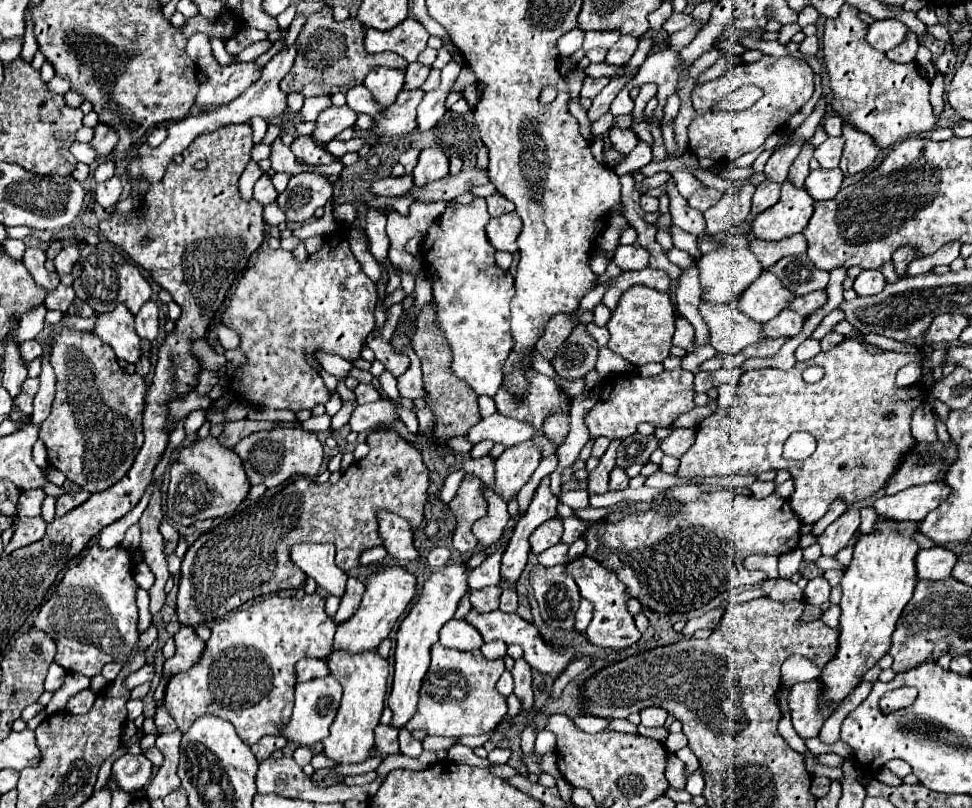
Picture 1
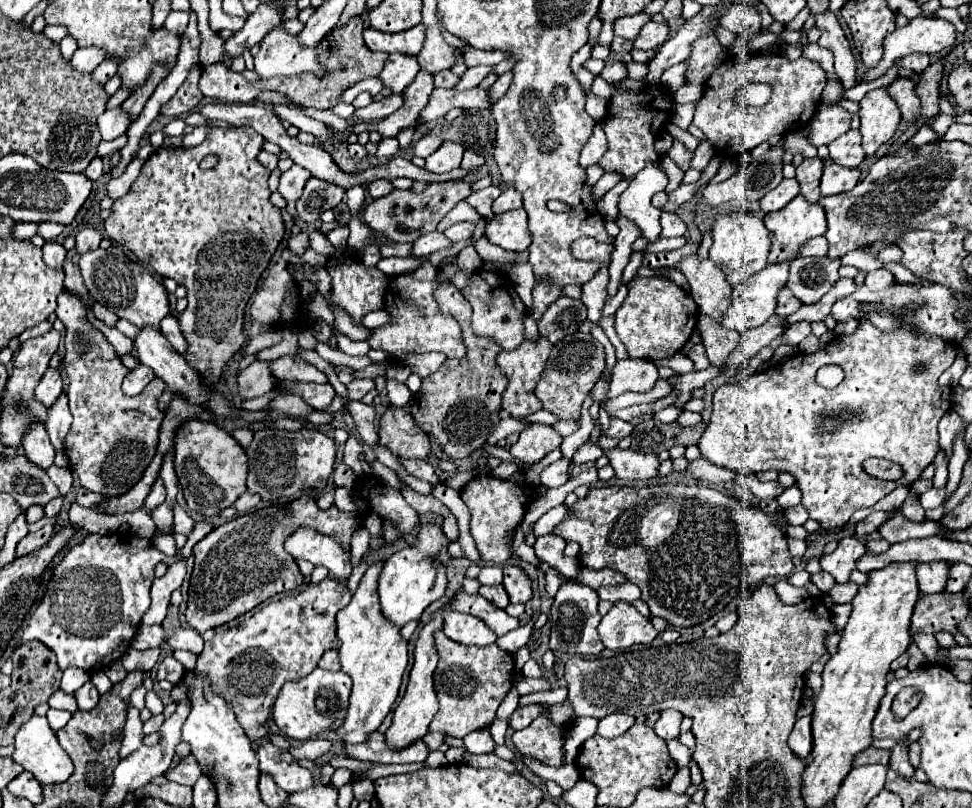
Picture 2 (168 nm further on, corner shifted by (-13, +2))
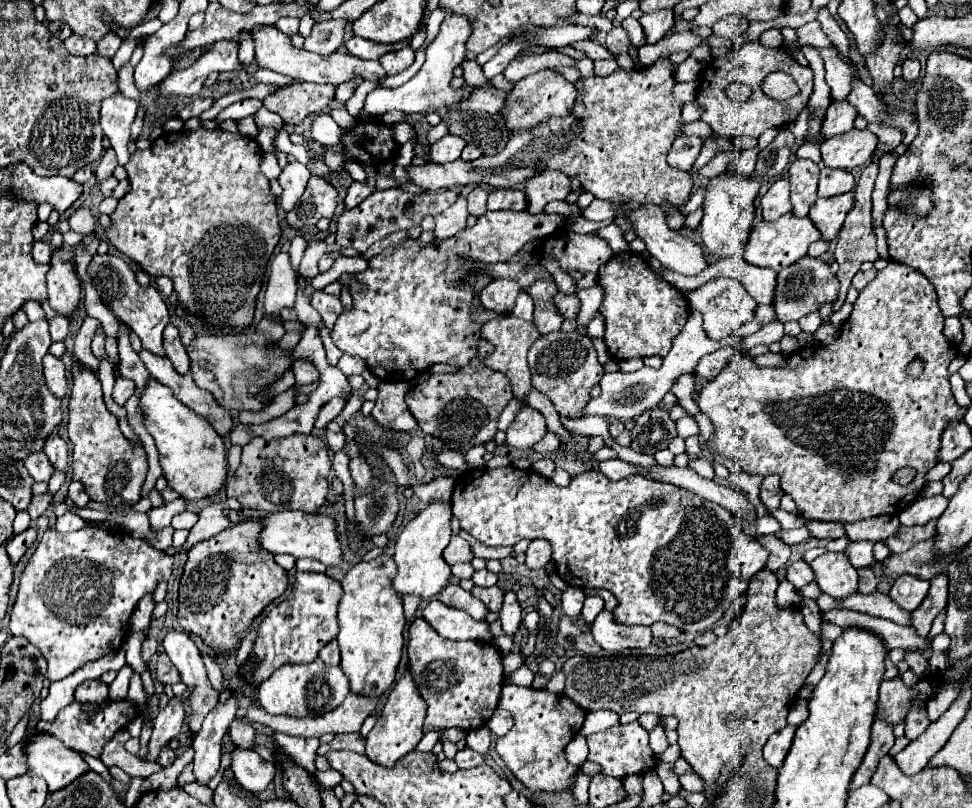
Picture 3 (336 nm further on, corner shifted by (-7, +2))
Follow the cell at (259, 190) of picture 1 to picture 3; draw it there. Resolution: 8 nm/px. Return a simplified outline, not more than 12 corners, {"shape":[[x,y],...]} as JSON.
{"shape":[[272,151],[262,155],[262,173],[268,179],[280,175],[278,159]]}

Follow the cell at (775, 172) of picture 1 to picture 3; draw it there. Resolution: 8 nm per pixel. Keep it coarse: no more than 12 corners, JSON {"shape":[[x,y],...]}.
{"shape":[[832,101],[822,123],[828,137],[848,133],[858,111],[848,101]]}

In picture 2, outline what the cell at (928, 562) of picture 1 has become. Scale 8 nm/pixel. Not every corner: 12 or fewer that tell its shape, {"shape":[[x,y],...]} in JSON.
{"shape":[[946,561],[916,565],[920,593],[942,593],[950,565]]}

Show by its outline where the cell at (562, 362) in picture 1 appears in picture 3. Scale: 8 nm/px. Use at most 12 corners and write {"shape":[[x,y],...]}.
{"shape":[[578,331],[538,337],[532,387],[580,419],[604,367]]}

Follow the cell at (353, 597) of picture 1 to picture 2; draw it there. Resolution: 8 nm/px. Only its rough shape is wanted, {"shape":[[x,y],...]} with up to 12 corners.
{"shape":[[364,573],[336,615],[354,687],[336,735],[366,743],[392,709],[408,643]]}

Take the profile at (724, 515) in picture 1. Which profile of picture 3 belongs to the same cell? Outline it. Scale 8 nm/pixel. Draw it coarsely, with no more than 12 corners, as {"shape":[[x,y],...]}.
{"shape":[[488,467],[452,513],[546,539],[614,619],[710,629],[764,569],[738,515],[642,475]]}

